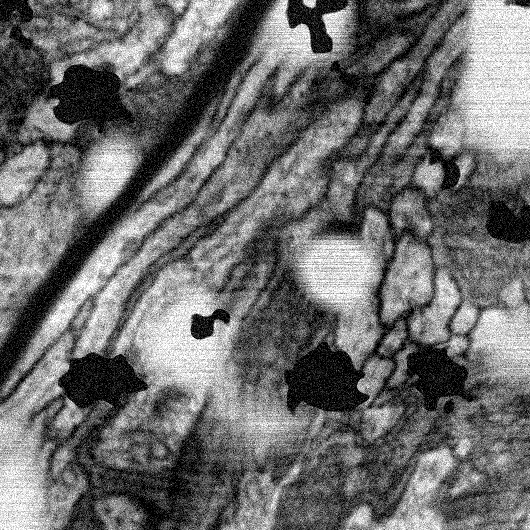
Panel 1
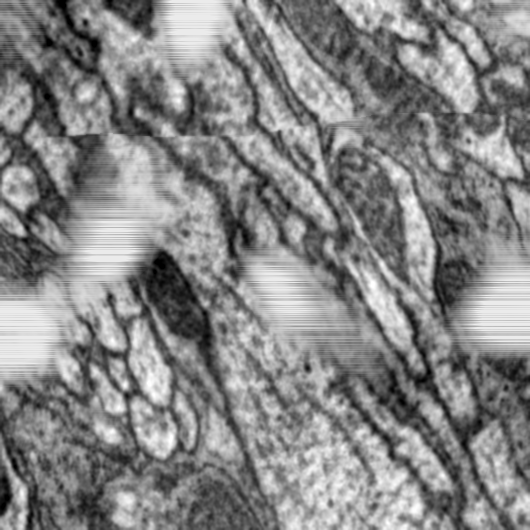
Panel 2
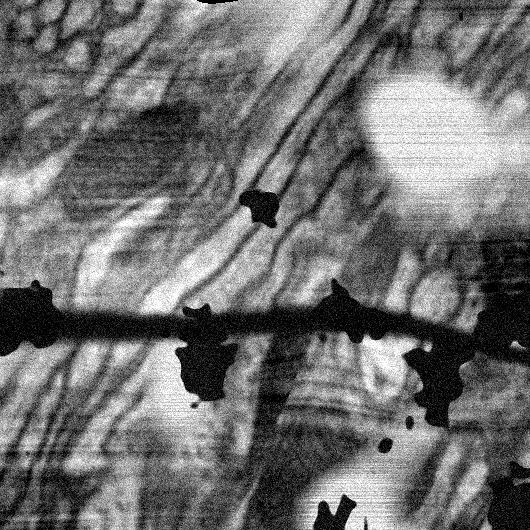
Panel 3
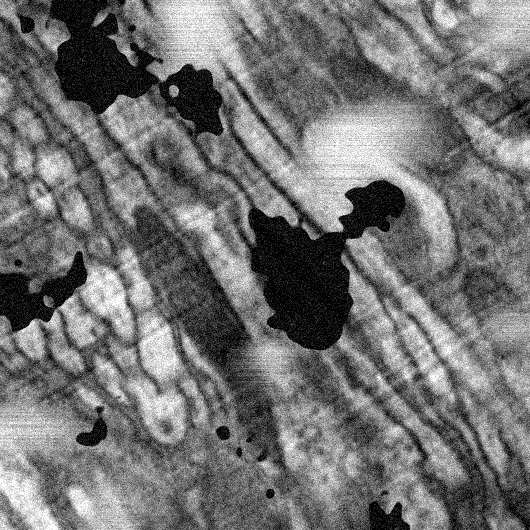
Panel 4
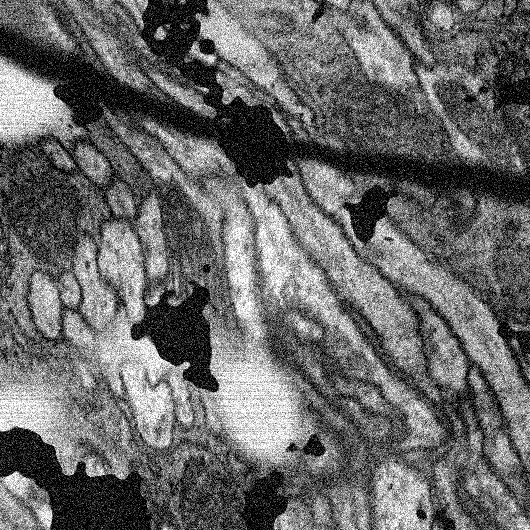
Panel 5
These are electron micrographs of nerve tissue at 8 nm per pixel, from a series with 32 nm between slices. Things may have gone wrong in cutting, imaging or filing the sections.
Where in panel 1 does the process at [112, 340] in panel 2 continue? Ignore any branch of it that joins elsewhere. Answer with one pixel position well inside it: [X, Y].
[412, 281]

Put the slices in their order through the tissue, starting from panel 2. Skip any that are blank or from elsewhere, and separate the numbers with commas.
2, 4, 3, 5, 1

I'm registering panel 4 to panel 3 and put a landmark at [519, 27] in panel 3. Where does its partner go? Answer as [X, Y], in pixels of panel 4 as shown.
[16, 43]

